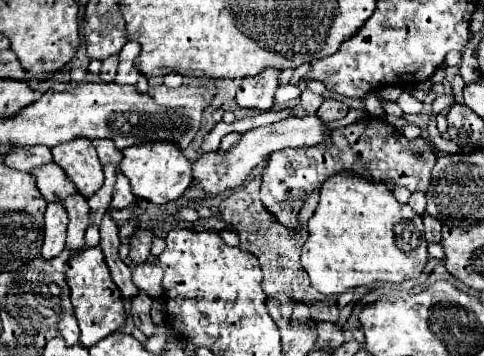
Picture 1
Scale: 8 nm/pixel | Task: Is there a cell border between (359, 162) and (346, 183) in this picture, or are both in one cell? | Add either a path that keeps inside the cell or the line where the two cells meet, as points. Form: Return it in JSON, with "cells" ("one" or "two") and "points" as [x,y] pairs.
{"cells":"two","points":[[320,188],[329,177],[345,171],[358,173],[375,181],[385,182],[388,188],[394,191]]}

